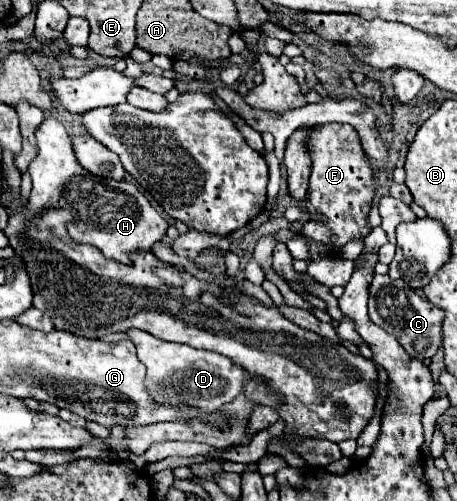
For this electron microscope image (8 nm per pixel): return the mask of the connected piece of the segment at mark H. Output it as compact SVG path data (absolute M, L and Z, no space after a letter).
M46 117L36 129L36 141L40 151L28 167L28 173L34 183L28 199L28 209L32 211L40 211L44 207L68 209L76 219L76 223L68 223L68 233L72 241L96 245L108 259L116 259L128 265L130 263L128 253L136 249L150 251L150 247L166 235L168 229L166 219L158 215L158 211L138 191L134 183L100 179L88 173L84 167L80 167L72 151L70 137L60 121L56 121L54 117Z

